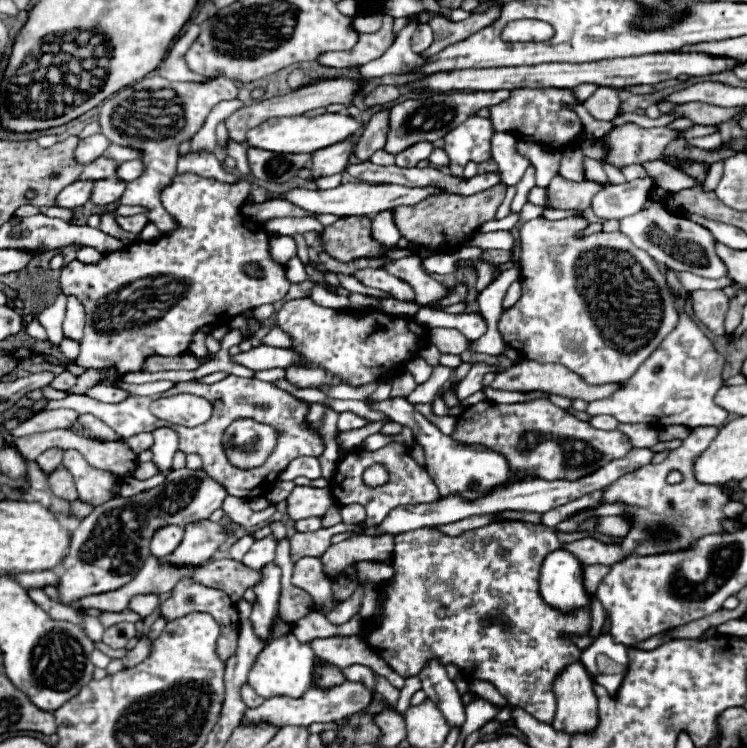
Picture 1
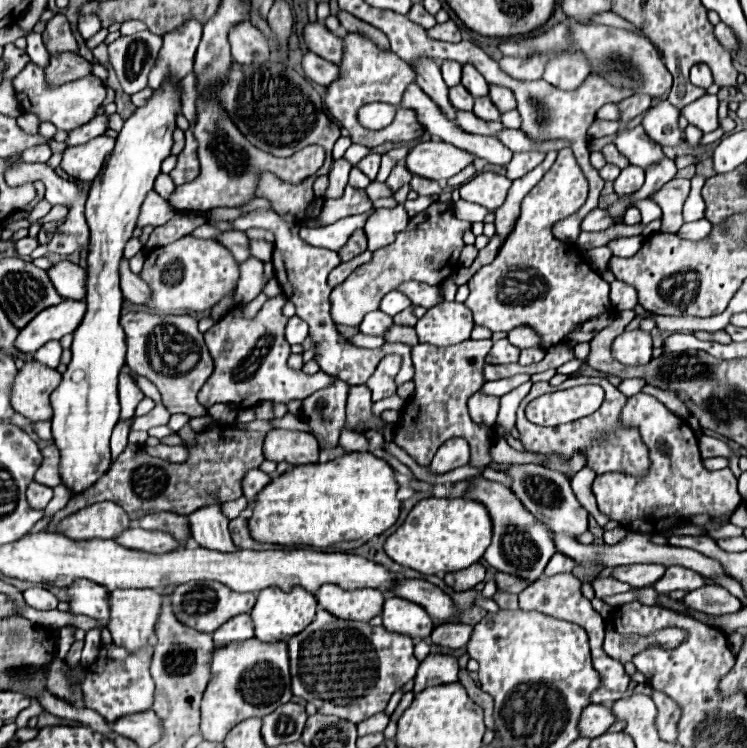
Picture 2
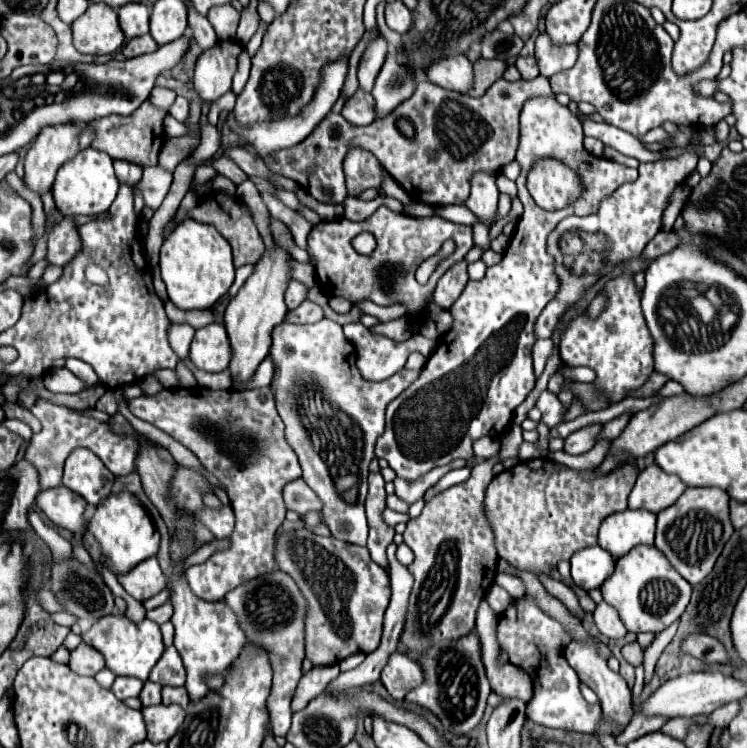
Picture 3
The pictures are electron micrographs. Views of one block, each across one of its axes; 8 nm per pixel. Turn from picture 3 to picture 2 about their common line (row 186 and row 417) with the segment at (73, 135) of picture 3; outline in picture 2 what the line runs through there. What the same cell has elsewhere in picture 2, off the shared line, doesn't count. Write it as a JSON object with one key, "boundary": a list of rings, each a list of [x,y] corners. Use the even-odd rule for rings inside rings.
{"boundary":[[[36,360],[24,362],[14,376],[10,404],[32,422],[52,420],[52,406],[48,398],[58,384],[60,374],[56,370],[44,368],[44,364],[36,364]]]}

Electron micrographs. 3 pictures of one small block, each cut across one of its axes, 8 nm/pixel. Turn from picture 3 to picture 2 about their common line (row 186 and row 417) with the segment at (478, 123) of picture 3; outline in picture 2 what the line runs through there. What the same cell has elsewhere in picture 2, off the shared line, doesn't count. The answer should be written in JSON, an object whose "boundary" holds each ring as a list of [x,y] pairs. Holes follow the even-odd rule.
{"boundary":[[[466,340],[464,344],[438,348],[431,344],[416,344],[412,360],[416,366],[416,392],[402,410],[402,420],[394,428],[394,442],[408,452],[420,466],[428,466],[438,448],[450,438],[464,438],[470,444],[470,466],[488,466],[488,450],[496,442],[494,428],[474,424],[468,414],[468,398],[484,384],[484,358],[492,348],[492,340]],[[332,378],[330,386],[314,392],[302,402],[302,420],[312,428],[322,448],[334,448],[338,444],[340,430],[346,424],[346,396],[350,384]]]}

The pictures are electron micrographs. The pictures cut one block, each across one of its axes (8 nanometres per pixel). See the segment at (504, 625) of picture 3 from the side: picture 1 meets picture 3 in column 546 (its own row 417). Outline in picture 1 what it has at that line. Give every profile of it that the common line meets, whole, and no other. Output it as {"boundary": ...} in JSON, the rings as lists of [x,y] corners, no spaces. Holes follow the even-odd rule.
{"boundary":[[[680,312],[678,326],[662,340],[662,344],[646,358],[638,372],[606,400],[594,400],[586,412],[590,416],[608,414],[622,424],[662,424],[662,426],[716,426],[726,424],[728,412],[714,404],[714,392],[724,384],[722,380],[724,358],[714,350],[712,342],[700,332],[700,328]]]}

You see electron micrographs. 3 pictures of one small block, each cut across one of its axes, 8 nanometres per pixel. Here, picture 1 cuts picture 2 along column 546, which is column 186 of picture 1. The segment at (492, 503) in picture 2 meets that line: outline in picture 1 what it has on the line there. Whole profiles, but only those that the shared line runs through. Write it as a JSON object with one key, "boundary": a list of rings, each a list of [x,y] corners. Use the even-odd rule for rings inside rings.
{"boundary":[[[200,520],[196,524],[188,524],[184,528],[184,538],[180,542],[180,546],[166,558],[160,558],[160,560],[166,560],[166,562],[172,562],[172,564],[204,564],[208,562],[214,552],[218,552],[218,546],[224,542],[224,528],[216,522],[210,522],[210,520]]]}

